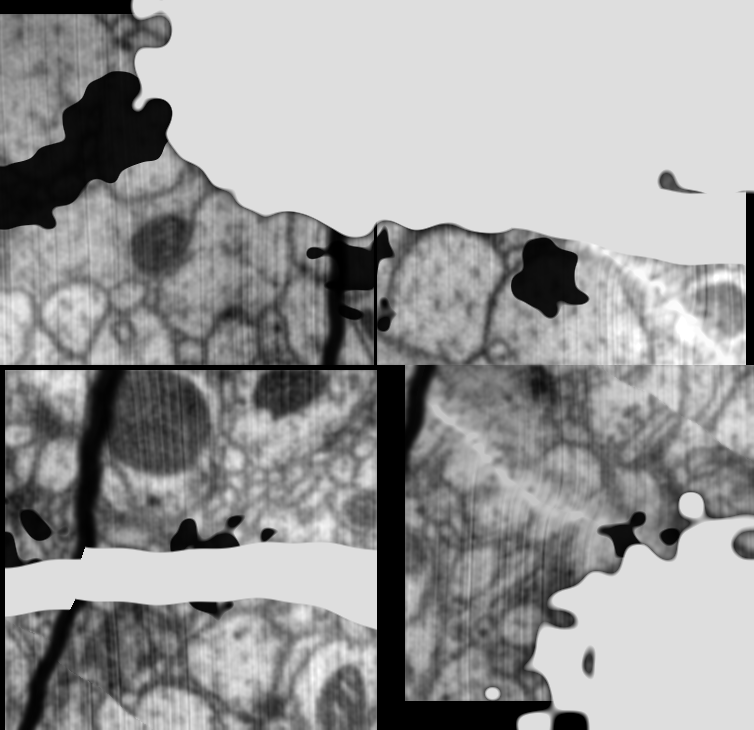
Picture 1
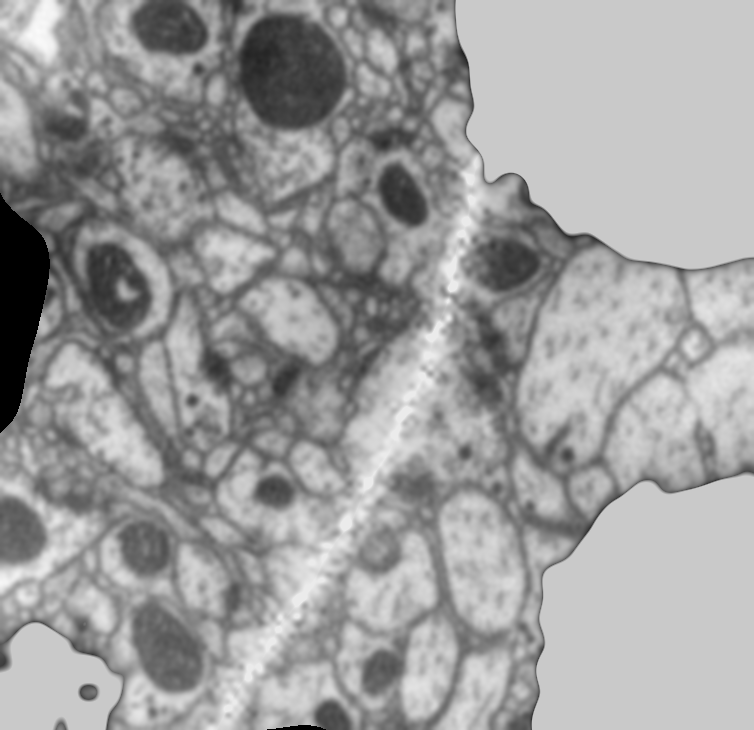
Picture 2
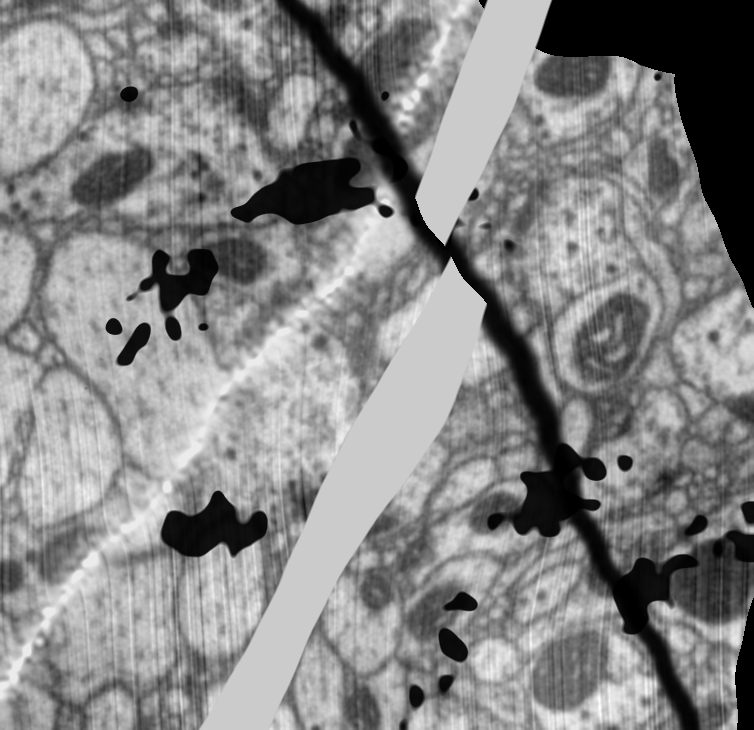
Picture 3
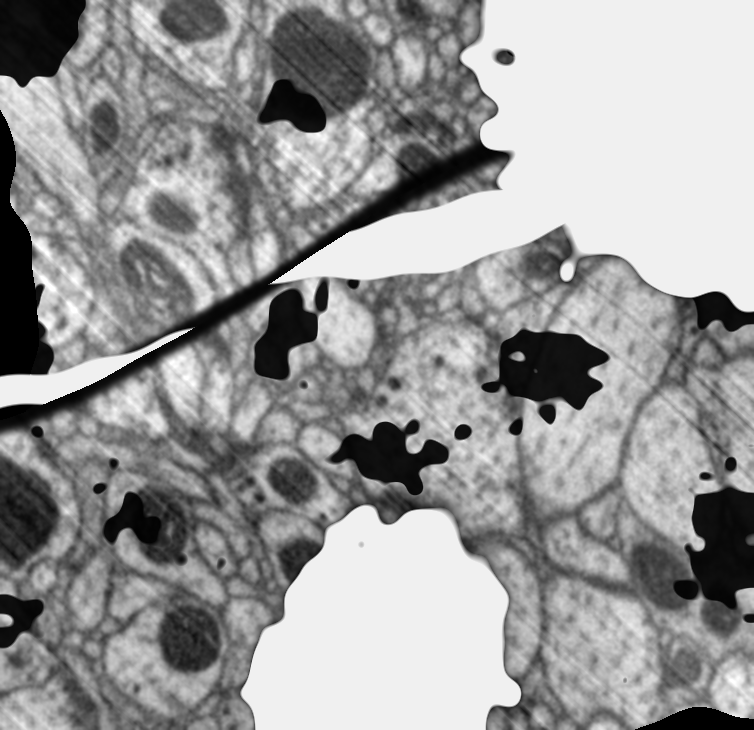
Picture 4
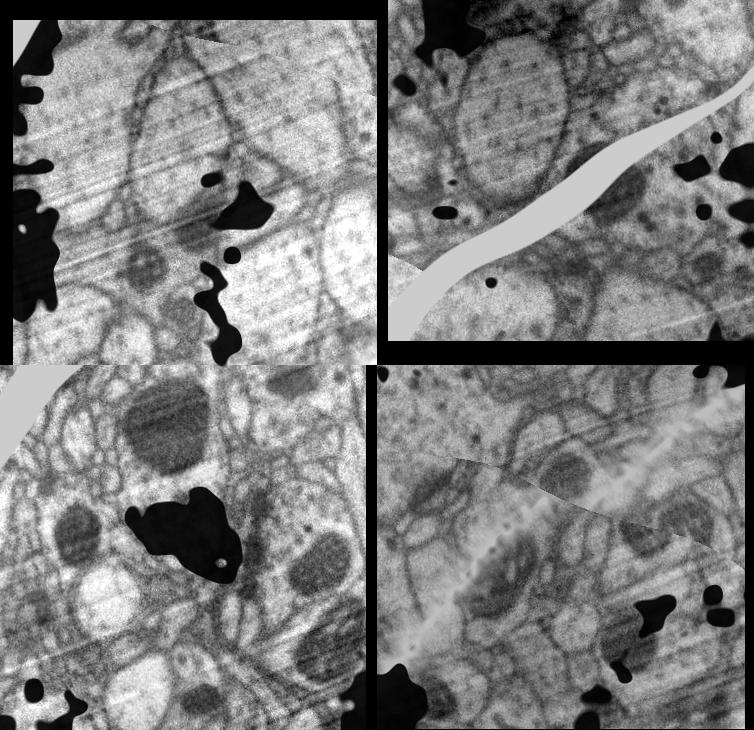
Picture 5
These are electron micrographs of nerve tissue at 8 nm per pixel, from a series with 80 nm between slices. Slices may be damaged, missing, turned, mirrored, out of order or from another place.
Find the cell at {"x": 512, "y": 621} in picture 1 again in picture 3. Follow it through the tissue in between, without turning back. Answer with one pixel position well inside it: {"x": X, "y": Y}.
{"x": 494, "y": 661}

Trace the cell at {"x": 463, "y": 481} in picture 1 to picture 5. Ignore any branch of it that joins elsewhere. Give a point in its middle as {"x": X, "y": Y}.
{"x": 544, "y": 432}

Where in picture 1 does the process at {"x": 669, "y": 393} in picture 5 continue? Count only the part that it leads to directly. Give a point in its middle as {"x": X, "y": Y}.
{"x": 701, "y": 369}

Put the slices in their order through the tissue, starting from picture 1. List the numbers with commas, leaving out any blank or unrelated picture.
1, 2, 3, 4, 5

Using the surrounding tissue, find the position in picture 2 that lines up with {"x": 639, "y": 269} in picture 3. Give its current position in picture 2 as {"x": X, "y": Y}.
{"x": 97, "y": 223}

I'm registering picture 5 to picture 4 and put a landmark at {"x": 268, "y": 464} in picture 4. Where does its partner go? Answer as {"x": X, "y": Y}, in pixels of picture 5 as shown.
{"x": 592, "y": 458}

